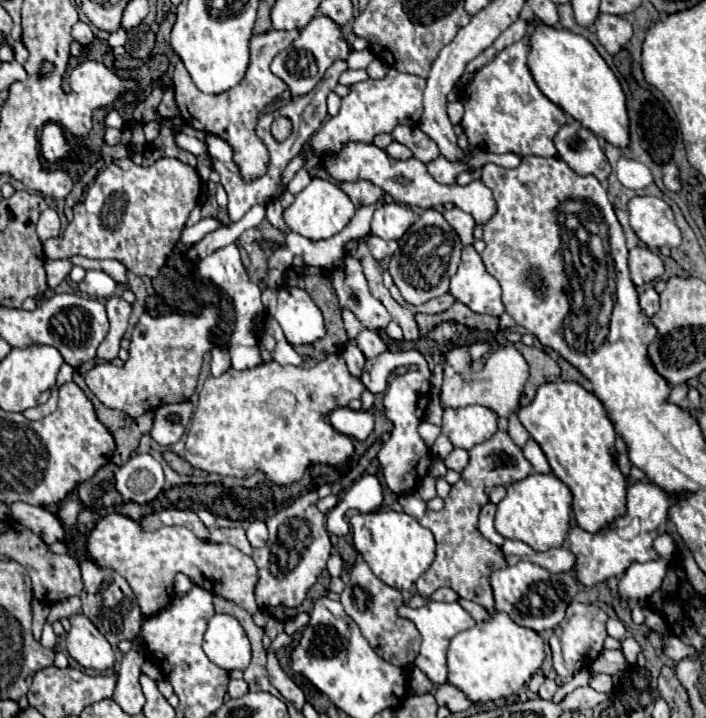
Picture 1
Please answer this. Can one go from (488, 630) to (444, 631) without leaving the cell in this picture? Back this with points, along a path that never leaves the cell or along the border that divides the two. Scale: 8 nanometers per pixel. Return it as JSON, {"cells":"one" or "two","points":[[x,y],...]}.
{"cells":"two","points":[[446,682],[446,656],[451,639],[457,633],[471,629],[476,623]]}

